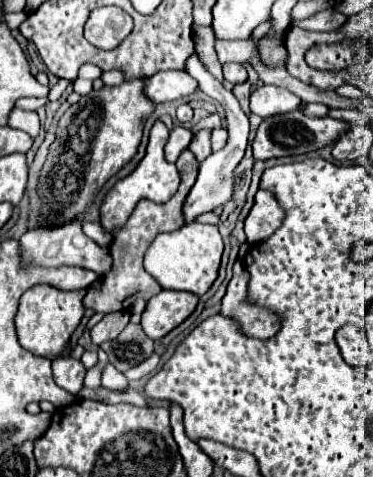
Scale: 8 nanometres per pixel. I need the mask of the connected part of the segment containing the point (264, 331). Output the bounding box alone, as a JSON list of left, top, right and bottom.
[220,261,280,339]

